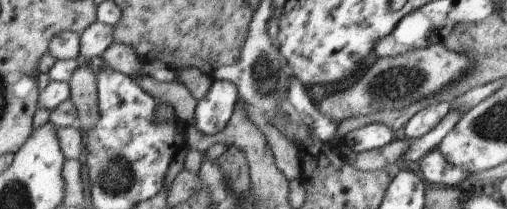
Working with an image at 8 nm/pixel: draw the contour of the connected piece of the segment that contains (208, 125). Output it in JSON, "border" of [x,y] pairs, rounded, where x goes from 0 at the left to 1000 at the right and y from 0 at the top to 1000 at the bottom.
{"border":[[[424,378],[414,440],[385,522],[381,617],[410,651],[436,636],[462,555],[471,488],[469,416],[462,397]]]}

